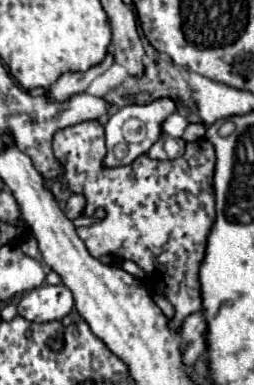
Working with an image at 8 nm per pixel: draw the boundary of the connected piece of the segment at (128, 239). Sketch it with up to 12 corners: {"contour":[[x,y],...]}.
{"contour":[[103,125],[55,133],[61,181],[99,207],[93,257],[129,259],[175,307],[201,311],[215,147],[107,169]]}

